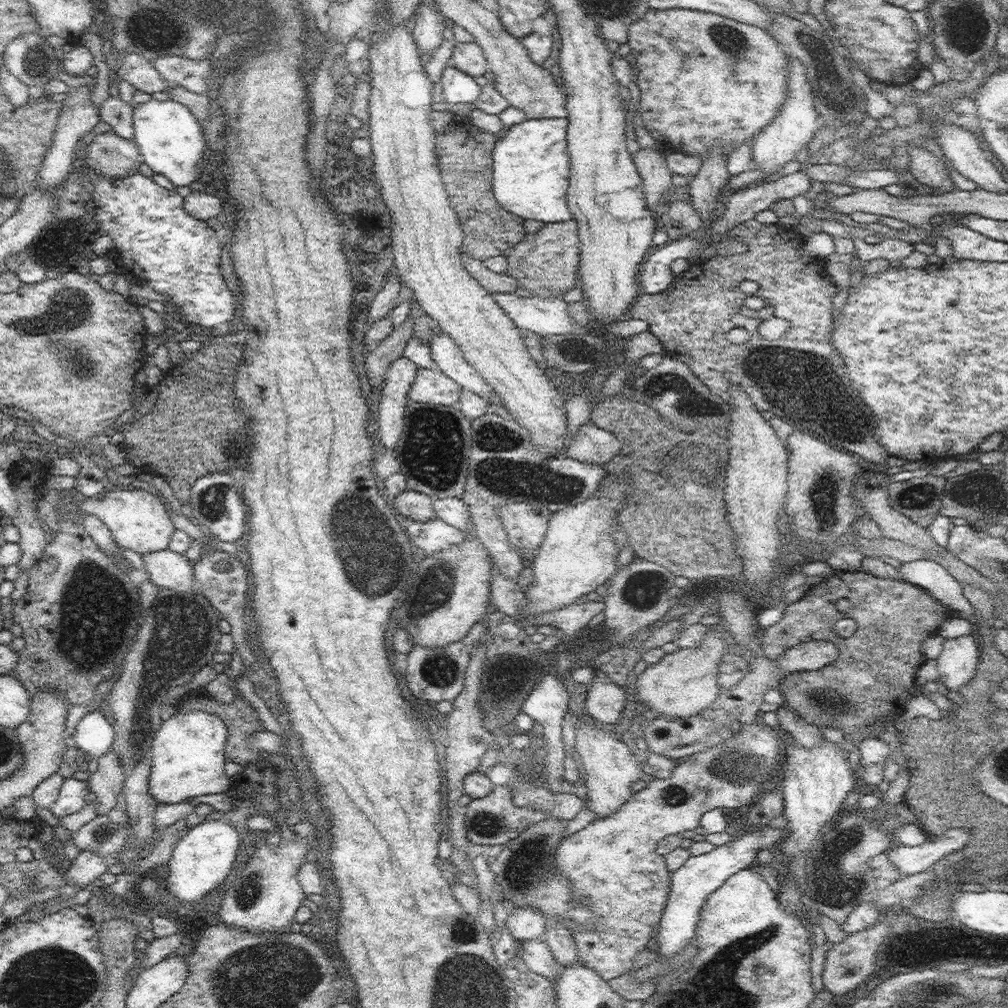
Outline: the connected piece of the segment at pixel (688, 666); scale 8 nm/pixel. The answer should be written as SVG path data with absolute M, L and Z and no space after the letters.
M722 620L719 624L714 624L709 628L709 631L705 634L703 643L698 648L681 648L679 651L675 651L674 653L666 653L656 664L648 665L648 668L642 672L642 674L638 675L638 678L635 682L636 692L638 700L643 704L645 709L652 709L654 712L658 712L659 715L665 714L665 716L677 716L678 718L688 718L690 716L694 716L699 712L702 712L705 708L710 708L711 704L717 699L717 696L720 692L720 686L718 684L718 668L719 664L724 656L726 656L726 648L728 648L727 642L720 638L717 635L717 628L722 625Z

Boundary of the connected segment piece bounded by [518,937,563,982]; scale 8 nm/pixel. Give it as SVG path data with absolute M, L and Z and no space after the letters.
M543 937L534 940L526 940L526 942L519 944L518 949L518 955L522 957L524 964L533 973L545 976L556 982L559 974L563 971L563 967L554 967L554 955Z

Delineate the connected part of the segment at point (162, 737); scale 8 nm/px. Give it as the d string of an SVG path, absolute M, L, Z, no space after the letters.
M205 710L182 712L163 721L153 738L149 791L157 802L177 803L202 794L227 793L231 778L224 770L229 730L224 721Z

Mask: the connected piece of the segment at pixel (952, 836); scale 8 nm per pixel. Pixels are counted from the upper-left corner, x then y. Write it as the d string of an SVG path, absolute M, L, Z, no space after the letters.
M951 828L941 836L926 834L925 841L918 846L900 846L896 844L886 855L899 876L908 877L924 872L926 868L941 861L955 850L963 850L971 839L967 828Z

